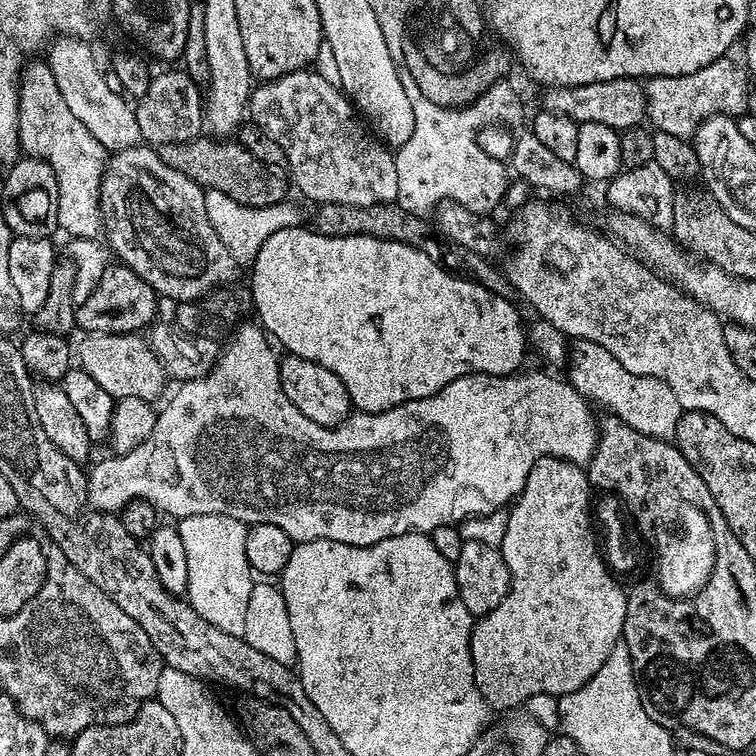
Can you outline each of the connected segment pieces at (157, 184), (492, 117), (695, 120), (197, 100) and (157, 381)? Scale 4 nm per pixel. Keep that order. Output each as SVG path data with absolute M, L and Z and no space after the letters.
M143 143L111 153L104 165L100 214L103 235L108 235L107 245L119 263L137 272L157 294L161 297L169 296L172 302L196 300L217 286L228 286L235 281L232 279L236 276L238 261L230 254L222 238L218 238L214 226L210 226L204 194L205 189L186 178L186 174L178 174L178 170L166 166L155 147Z
M401 73L402 78L402 86L403 90L406 93L406 98L409 99L410 105L413 107L414 113L414 131L410 136L409 141L403 144L402 147L398 148L395 151L395 169L397 171L397 183L398 183L398 194L396 195L395 203L402 206L404 210L409 210L410 213L418 213L420 215L427 215L436 205L440 204L444 200L452 200L458 202L460 205L466 207L466 209L471 210L480 215L491 215L495 213L495 208L499 206L500 203L504 200L504 195L508 192L508 176L510 177L509 169L506 167L505 161L504 164L502 161L494 158L480 141L480 131L487 129L491 126L496 126L492 124L512 124L516 119L520 116L520 96L515 92L514 89L511 88L510 83L501 82L494 86L490 86L488 90L481 97L479 97L476 101L470 103L463 108L448 108L444 106L438 106L438 104L433 103L429 99L425 98L420 91L419 87L417 87L414 79L410 74Z
M732 58L715 60L702 70L681 72L679 74L656 74L652 81L644 84L648 99L647 119L657 132L665 132L683 138L695 137L698 126L709 116L731 116L739 118L749 111L748 89L749 73Z
M156 72L144 97L134 104L141 141L152 146L197 139L204 127L202 88L184 72Z
M134 332L122 334L92 334L81 348L78 348L78 364L83 368L106 394L113 398L121 396L137 396L149 402L155 401L155 396L164 392L166 373L164 367L158 362L154 350L149 346L143 335Z

